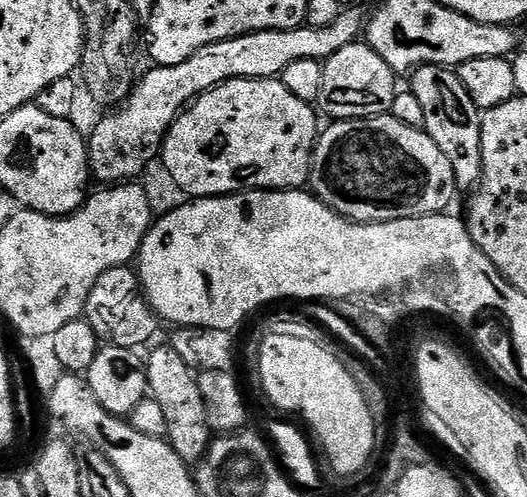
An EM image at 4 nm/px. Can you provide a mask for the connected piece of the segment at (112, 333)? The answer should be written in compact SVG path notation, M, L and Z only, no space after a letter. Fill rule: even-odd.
M134 267L105 270L89 294L85 319L91 323L100 341L116 348L142 349L142 344L155 332L157 317L139 286L139 274Z

